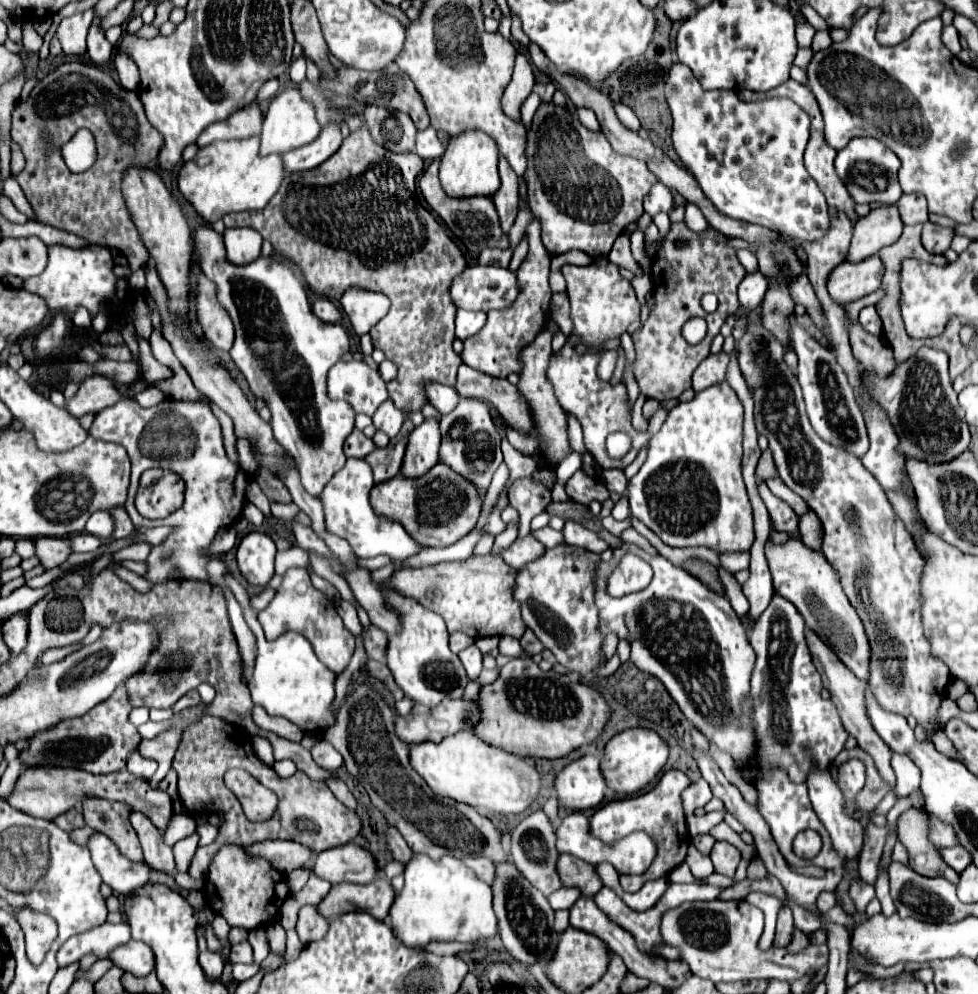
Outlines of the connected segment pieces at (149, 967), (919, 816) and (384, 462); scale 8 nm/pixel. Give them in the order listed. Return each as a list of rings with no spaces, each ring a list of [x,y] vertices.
[[[131,940],[125,946],[115,948],[111,952],[111,960],[125,972],[131,972],[133,976],[145,976],[155,970],[153,950],[149,950],[149,946],[137,940]]]
[[[911,808],[909,812],[899,816],[899,838],[909,850],[909,866],[923,876],[943,876],[949,882],[957,884],[959,874],[941,860],[937,848],[933,848],[927,840],[925,818],[927,814],[923,812],[923,808]]]
[[[405,420],[401,432],[393,438],[393,444],[389,444],[383,450],[377,448],[369,456],[365,456],[365,462],[369,462],[369,466],[373,468],[373,476],[375,476],[377,484],[389,480],[389,478],[393,478],[401,472],[405,444],[407,444],[407,438],[409,438],[411,430],[413,430],[413,424],[409,420]]]

